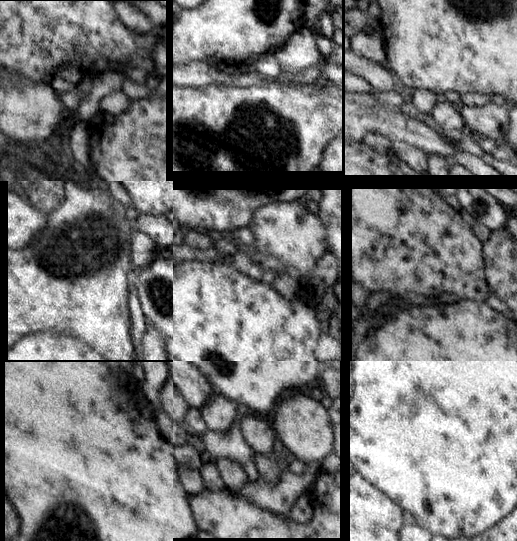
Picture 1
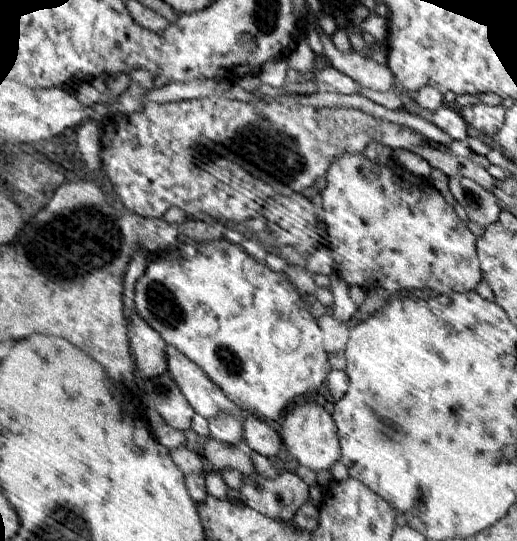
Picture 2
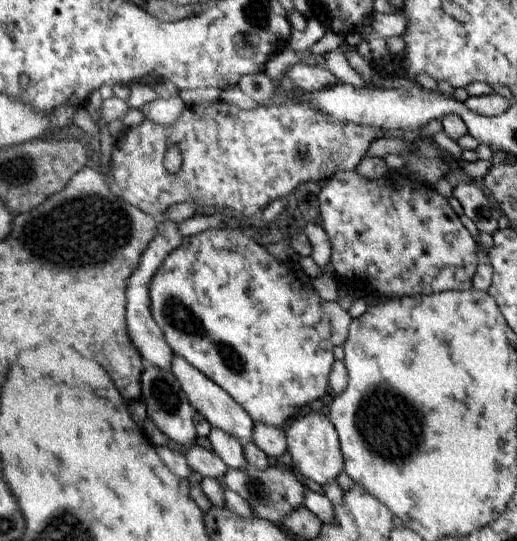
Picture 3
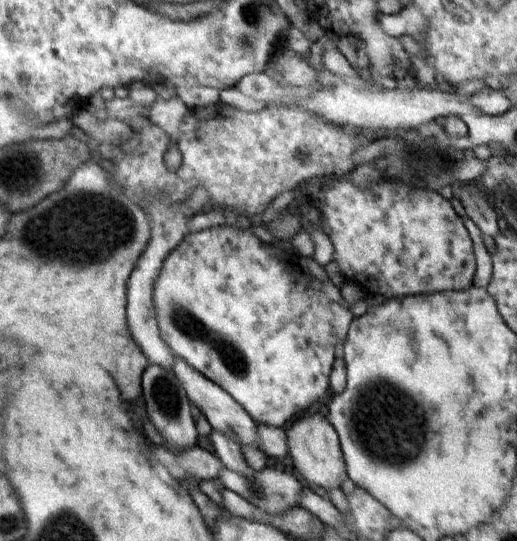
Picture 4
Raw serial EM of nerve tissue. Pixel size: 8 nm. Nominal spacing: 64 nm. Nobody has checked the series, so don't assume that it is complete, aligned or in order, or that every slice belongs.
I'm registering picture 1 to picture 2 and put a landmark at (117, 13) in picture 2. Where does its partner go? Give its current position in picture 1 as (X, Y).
(110, 13)

